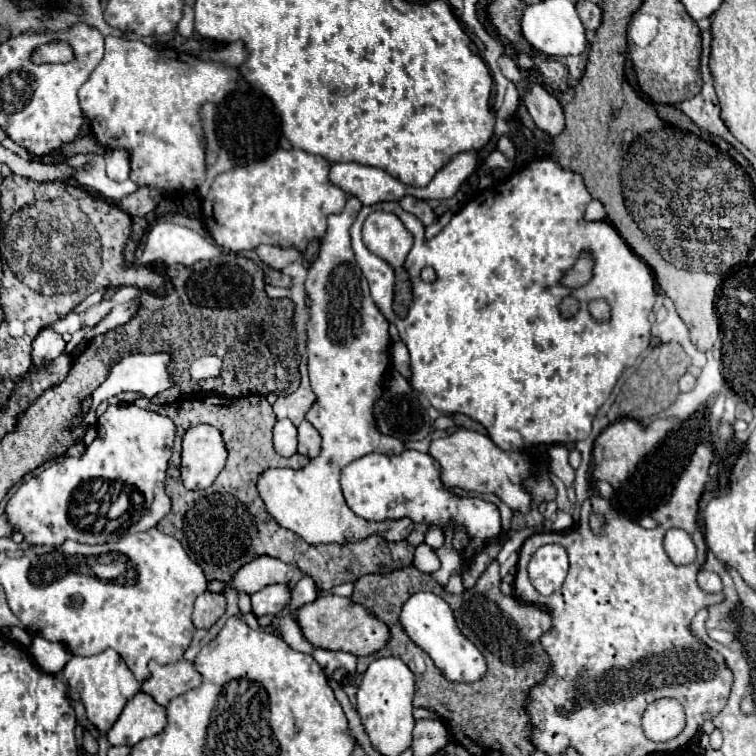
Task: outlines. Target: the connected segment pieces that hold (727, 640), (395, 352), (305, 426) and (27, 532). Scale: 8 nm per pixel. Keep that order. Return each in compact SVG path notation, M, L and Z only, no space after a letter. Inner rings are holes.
M715 628L715 630L707 630L707 634L709 634L709 638L711 638L711 640L715 640L715 642L719 642L719 644L725 644L725 646L733 646L733 644L737 642L735 634L733 634L733 632L729 632L729 630Z
M397 342L391 346L391 358L393 358L393 366L397 368L397 372L401 372L401 376L409 380L409 352L403 342Z
M301 422L297 426L297 438L299 438L299 448L297 448L299 454L313 458L321 452L321 436L309 422Z
M109 404L109 408L103 412L103 416L99 418L99 424L97 424L97 438L91 446L85 448L83 456L81 458L71 458L71 456L65 456L57 462L51 462L47 466L43 466L41 470L37 470L31 478L27 478L19 490L11 496L9 504L7 504L7 518L11 522L11 526L19 532L23 532L25 536L25 542L31 544L31 546L59 546L63 544L67 538L69 540L75 540L75 542L81 542L81 544L105 544L105 542L115 542L127 534L137 534L137 532L145 532L149 528L153 528L169 510L171 510L171 500L169 496L165 494L165 470L167 470L167 462L171 458L171 450L173 450L173 440L175 440L175 424L167 418L167 416L161 416L157 412L149 412L149 410L141 410L137 408L135 404ZM109 508L115 508L113 514L107 514Z

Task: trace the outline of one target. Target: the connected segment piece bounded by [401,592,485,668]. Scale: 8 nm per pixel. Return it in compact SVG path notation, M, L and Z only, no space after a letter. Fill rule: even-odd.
M417 592L413 594L403 610L401 610L401 624L405 628L405 632L409 634L409 638L421 646L433 662L449 662L451 668L455 668L455 662L483 662L483 654L475 648L473 642L469 642L457 628L453 612L449 608L449 604L439 598L437 594L431 592Z

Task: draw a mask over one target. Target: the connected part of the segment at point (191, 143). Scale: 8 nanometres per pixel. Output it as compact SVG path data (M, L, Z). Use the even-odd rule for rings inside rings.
M107 36L105 38L105 56L99 62L99 66L93 70L93 74L89 76L89 80L83 84L81 90L78 91L79 102L83 108L83 114L91 120L93 132L97 136L98 142L105 149L125 149L131 154L131 180L137 186L149 186L149 188L157 188L161 190L161 194L179 194L179 192L191 192L195 188L199 188L205 182L205 134L201 128L201 118L199 118L199 108L205 102L223 102L237 86L237 72L233 68L225 68L219 62L203 62L199 58L193 58L191 54L177 54L177 50L172 48L155 49L147 44L143 44L141 40L125 40L119 36Z

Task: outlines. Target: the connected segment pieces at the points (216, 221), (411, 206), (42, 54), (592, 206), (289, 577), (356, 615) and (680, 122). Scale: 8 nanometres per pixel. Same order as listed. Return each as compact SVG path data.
M277 150L265 160L249 163L249 166L237 166L229 172L219 174L211 190L203 202L203 222L213 236L213 240L231 252L239 250L253 250L259 244L271 244L281 248L297 248L299 252L305 250L305 246L311 240L323 240L325 228L327 228L327 216L337 214L345 208L347 194L331 184L329 180L329 168L331 164L321 158L307 154L303 150Z
M401 200L401 206L403 206L407 212L415 214L425 226L429 226L429 224L433 224L433 222L439 220L439 216L433 212L433 208L431 208L427 202L403 202L403 200Z
M61 40L41 44L41 46L35 48L33 54L31 54L31 60L33 60L35 64L47 64L47 62L51 62L51 64L66 63L73 59L74 53L71 46Z
M591 200L587 210L585 210L585 220L589 220L589 222L605 220L605 208L603 208L603 204L597 202L597 200Z
M259 556L253 558L249 564L245 564L231 582L219 582L212 580L208 582L208 590L211 592L223 592L225 586L235 588L237 592L259 592L269 584L285 584L289 588L293 588L299 580L301 580L303 572L293 566L293 564L285 564L279 558L271 558L271 556Z
M319 596L315 602L305 604L297 610L297 622L305 634L305 638L325 650L343 650L353 656L367 656L379 652L389 642L389 628L373 616L365 606L355 604L351 598L345 596Z
M655 104L655 106L657 106L659 116L661 116L665 122L669 122L669 124L681 128L681 130L693 132L693 120L689 120L689 116L685 116L681 110L677 110L675 106L669 106L669 104Z

